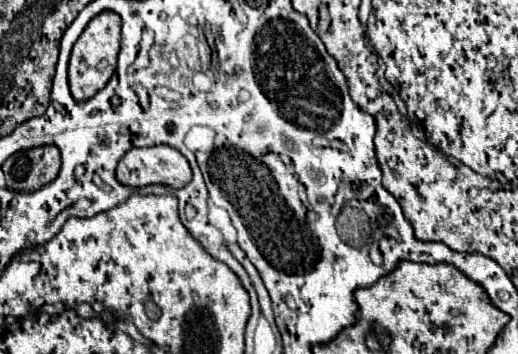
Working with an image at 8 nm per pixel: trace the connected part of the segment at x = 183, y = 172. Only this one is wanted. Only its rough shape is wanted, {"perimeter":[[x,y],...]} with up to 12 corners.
{"perimeter":[[168,145],[130,149],[116,179],[126,187],[190,183],[186,157]]}

